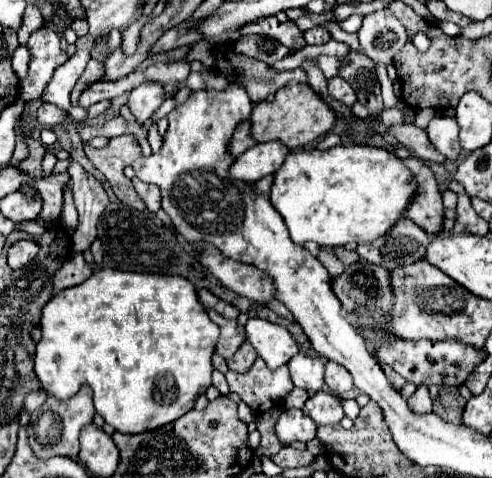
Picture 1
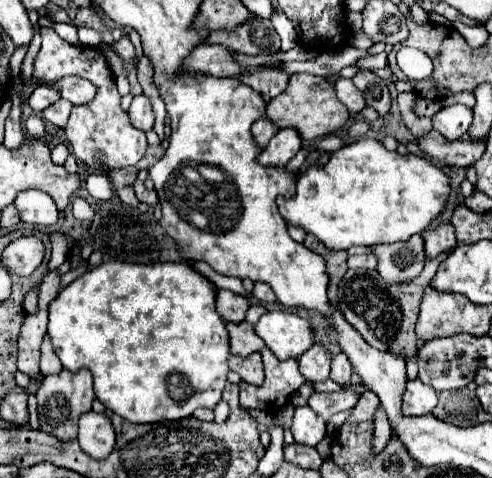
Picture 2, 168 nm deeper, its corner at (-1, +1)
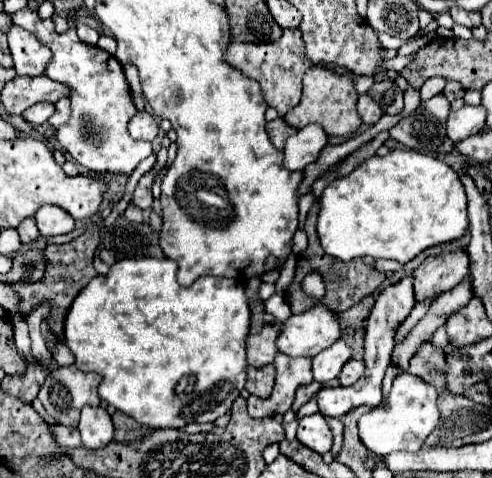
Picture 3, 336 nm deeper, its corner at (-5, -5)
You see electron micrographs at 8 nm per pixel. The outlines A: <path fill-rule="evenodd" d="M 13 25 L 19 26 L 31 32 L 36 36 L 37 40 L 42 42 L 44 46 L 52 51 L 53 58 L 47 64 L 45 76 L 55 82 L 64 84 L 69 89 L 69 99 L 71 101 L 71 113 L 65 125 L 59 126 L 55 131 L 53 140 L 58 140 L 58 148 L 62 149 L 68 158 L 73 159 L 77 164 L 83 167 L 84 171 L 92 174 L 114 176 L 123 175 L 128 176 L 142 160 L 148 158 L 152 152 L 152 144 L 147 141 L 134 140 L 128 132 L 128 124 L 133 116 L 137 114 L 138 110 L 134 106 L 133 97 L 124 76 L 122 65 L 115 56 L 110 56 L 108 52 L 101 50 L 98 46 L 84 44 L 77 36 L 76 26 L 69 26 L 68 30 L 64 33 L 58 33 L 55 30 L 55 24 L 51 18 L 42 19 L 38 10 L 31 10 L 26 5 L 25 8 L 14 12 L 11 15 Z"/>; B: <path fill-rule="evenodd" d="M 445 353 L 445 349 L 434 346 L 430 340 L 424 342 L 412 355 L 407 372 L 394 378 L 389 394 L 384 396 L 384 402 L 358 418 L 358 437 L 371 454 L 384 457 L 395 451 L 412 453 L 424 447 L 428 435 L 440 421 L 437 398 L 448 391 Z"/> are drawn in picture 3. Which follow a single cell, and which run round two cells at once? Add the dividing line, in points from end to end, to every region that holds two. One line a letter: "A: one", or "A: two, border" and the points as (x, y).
A: one
B: two, border (406, 373), (417, 375), (428, 383), (438, 395)

